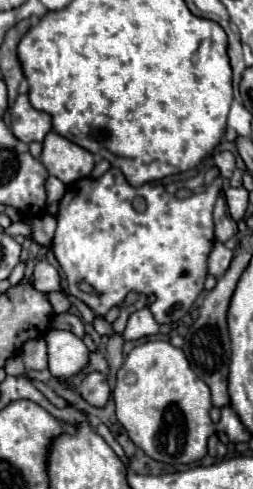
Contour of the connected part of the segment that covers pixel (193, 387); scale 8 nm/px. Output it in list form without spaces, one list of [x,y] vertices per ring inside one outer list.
[[[146,341],[134,347],[126,355],[122,367],[118,369],[116,387],[112,395],[116,405],[116,417],[120,425],[126,429],[130,441],[154,461],[160,461],[166,465],[186,465],[186,463],[194,463],[202,459],[208,453],[206,449],[208,439],[210,435],[216,433],[216,427],[208,415],[212,409],[210,389],[206,387],[206,383],[202,383],[202,379],[198,379],[198,375],[194,375],[194,371],[190,371],[190,363],[186,363],[186,355],[172,343]]]

